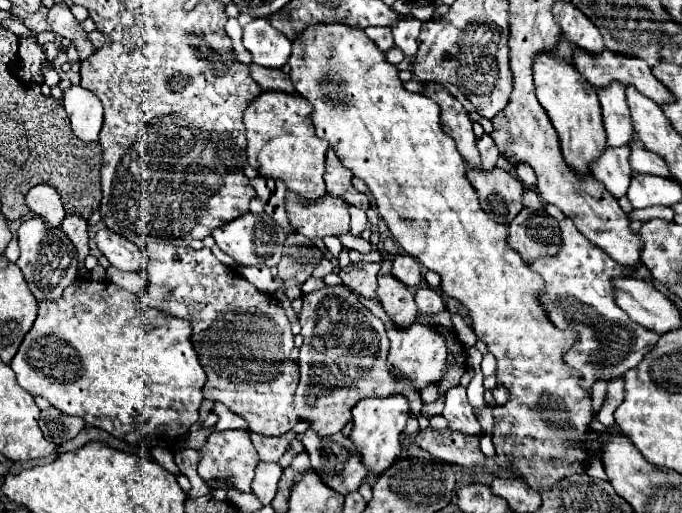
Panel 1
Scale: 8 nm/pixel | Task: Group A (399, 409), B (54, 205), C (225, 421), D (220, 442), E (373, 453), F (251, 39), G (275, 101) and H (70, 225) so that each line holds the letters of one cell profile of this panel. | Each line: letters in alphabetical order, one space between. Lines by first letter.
A E
B
C
D
F
G
H

